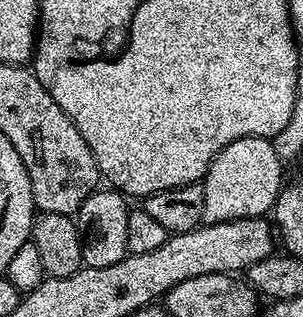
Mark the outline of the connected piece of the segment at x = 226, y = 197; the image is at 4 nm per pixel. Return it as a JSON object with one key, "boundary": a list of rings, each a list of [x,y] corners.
{"boundary":[[[246,136],[242,140],[234,140],[214,156],[210,168],[204,174],[202,185],[204,187],[204,199],[202,200],[202,216],[207,224],[229,222],[239,218],[263,218],[275,206],[281,190],[286,185],[284,178],[285,163],[275,151],[273,139],[259,138],[258,136]]]}

